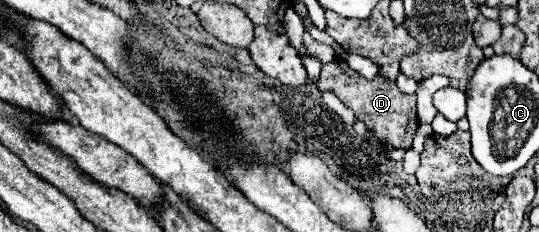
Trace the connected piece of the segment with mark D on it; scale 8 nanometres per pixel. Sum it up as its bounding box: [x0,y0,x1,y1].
[317,61,419,149]

